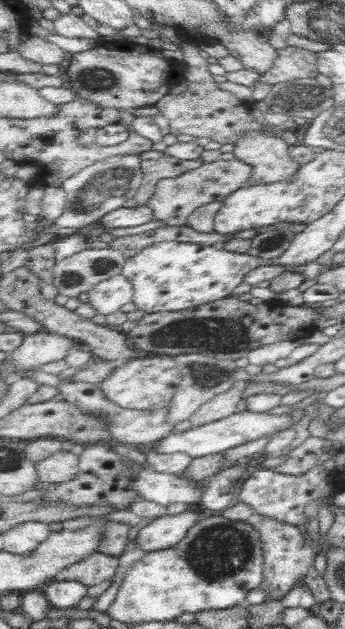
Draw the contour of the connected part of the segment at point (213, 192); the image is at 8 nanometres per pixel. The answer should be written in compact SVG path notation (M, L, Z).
M218 159L210 163L203 163L197 169L188 171L175 179L161 179L153 196L147 201L146 207L153 210L153 220L162 221L165 226L187 226L188 218L199 207L219 201L222 203L231 193L248 186L252 166L245 161Z

